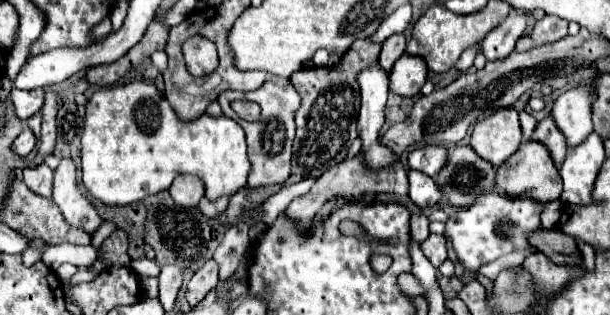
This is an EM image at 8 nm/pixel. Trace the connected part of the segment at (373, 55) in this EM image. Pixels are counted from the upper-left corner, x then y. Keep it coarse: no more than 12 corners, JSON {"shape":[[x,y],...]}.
{"shape":[[381,44],[339,66],[297,70],[293,178],[317,178],[357,138],[357,74]]}

